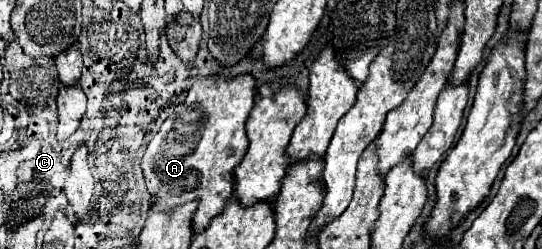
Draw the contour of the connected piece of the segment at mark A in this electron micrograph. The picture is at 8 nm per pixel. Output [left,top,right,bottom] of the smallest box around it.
[140,75,254,233]

